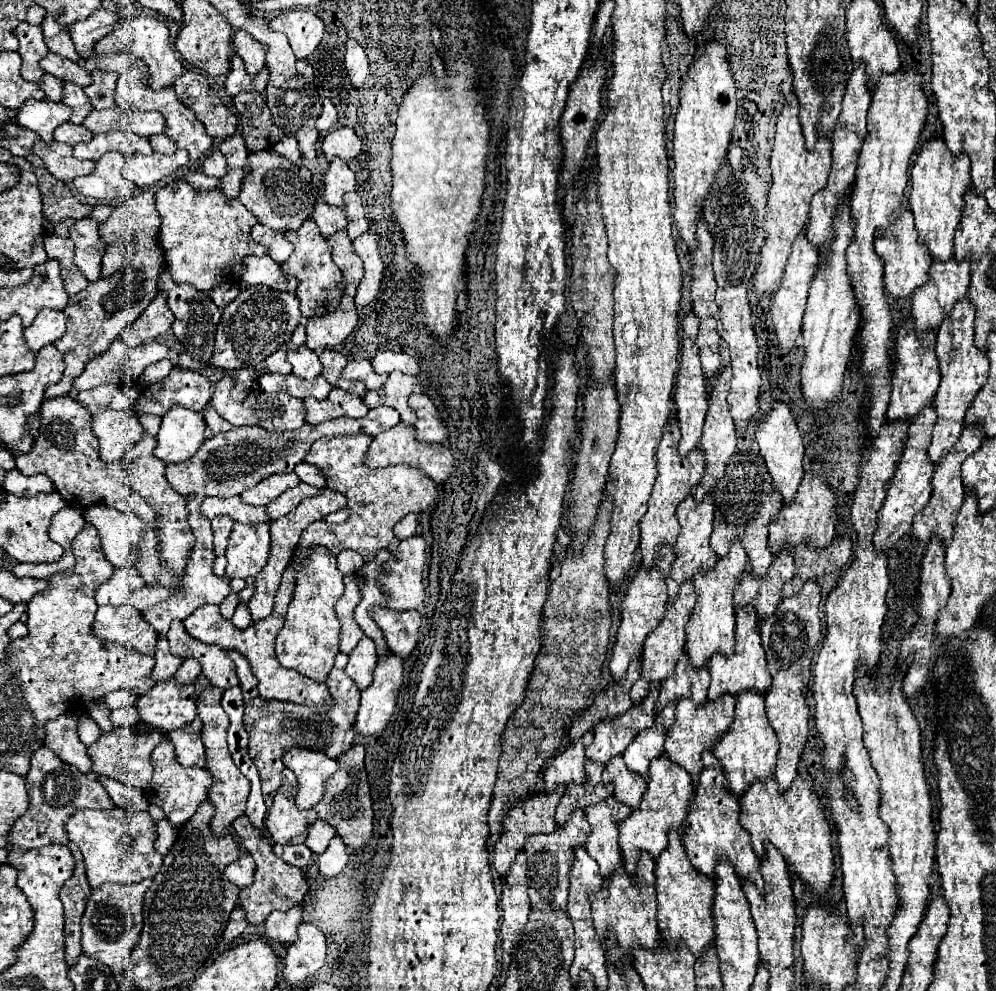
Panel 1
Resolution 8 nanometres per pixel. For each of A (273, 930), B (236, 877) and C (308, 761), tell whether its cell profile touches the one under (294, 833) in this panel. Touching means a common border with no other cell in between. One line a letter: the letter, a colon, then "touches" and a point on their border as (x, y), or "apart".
A: apart
B: apart
C: touches (297, 788)

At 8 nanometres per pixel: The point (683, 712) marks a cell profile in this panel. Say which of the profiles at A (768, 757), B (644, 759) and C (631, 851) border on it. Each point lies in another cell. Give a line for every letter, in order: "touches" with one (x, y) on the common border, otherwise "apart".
A: touches (729, 726)
B: touches (665, 739)
C: touches (681, 767)

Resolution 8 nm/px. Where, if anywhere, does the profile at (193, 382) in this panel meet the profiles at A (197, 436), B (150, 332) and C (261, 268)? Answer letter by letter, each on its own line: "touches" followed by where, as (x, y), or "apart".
A: touches (183, 407)
B: apart
C: apart

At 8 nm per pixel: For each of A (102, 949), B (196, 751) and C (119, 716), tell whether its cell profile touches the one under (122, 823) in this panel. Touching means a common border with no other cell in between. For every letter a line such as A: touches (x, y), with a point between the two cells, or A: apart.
A: touches (122, 882)
B: apart
C: apart

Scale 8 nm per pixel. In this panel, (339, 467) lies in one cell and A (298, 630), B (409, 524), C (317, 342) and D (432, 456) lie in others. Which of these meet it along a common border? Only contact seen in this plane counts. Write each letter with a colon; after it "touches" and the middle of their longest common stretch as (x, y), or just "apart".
A: touches (321, 546)
B: touches (396, 523)
C: apart
D: touches (395, 464)

